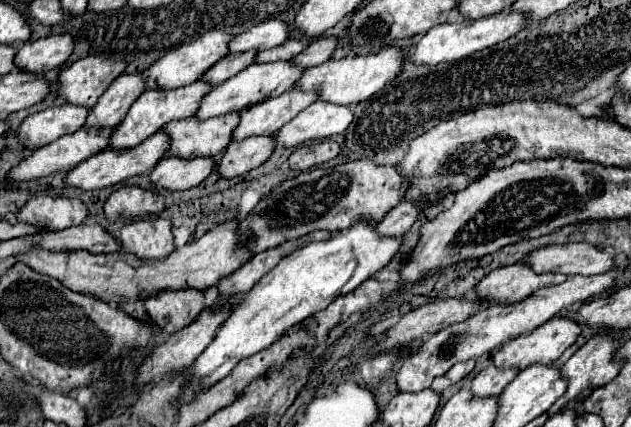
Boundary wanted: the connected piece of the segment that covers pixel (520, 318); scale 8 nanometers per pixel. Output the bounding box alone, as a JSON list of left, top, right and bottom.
[396,271,614,391]

